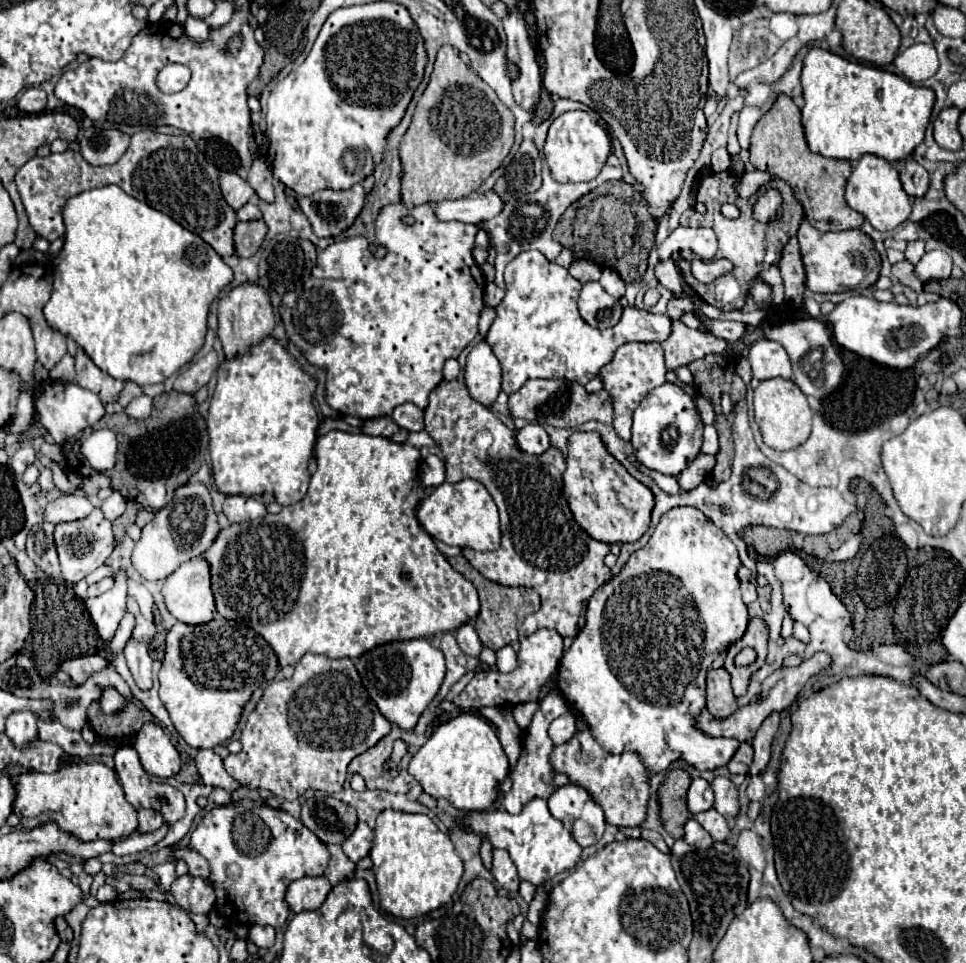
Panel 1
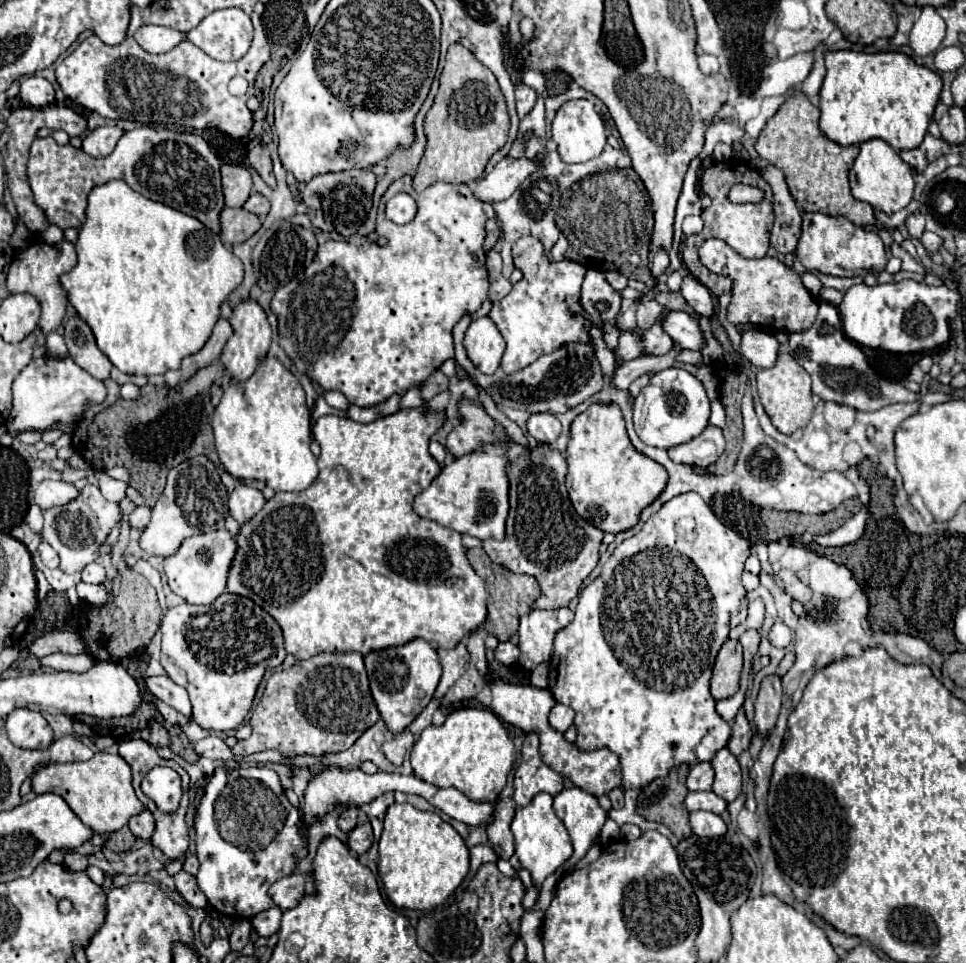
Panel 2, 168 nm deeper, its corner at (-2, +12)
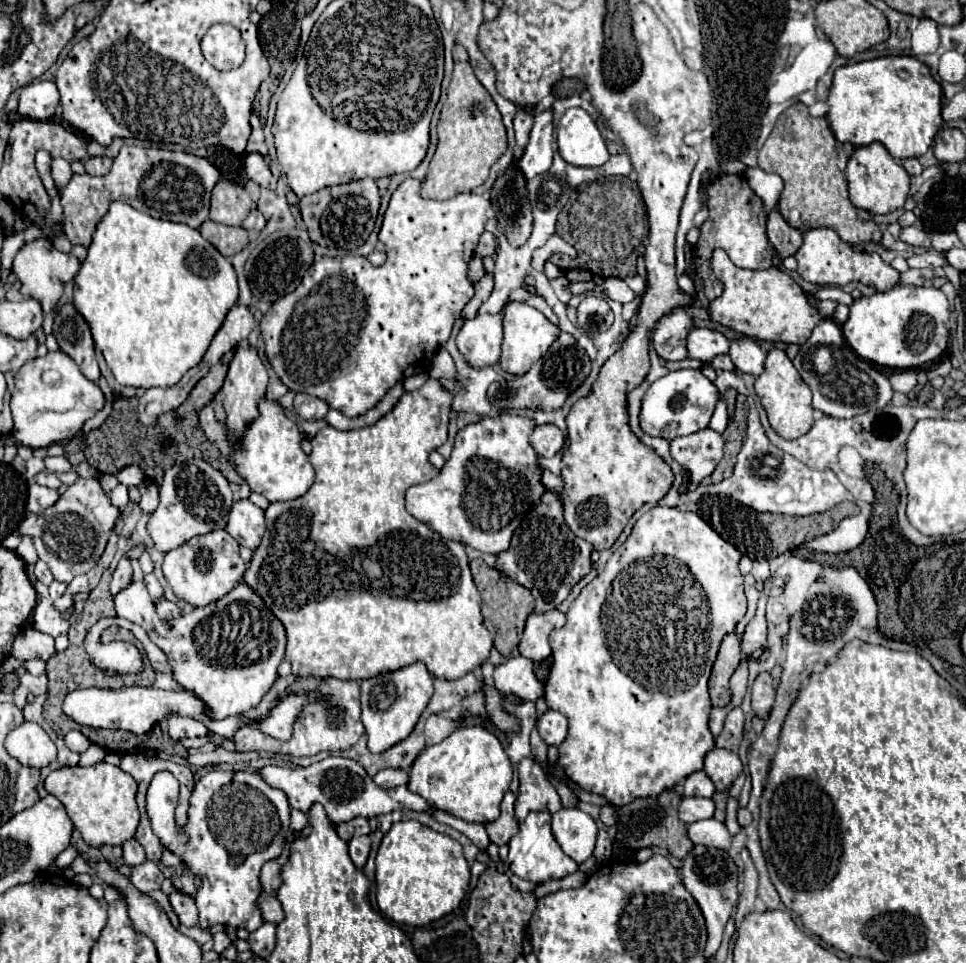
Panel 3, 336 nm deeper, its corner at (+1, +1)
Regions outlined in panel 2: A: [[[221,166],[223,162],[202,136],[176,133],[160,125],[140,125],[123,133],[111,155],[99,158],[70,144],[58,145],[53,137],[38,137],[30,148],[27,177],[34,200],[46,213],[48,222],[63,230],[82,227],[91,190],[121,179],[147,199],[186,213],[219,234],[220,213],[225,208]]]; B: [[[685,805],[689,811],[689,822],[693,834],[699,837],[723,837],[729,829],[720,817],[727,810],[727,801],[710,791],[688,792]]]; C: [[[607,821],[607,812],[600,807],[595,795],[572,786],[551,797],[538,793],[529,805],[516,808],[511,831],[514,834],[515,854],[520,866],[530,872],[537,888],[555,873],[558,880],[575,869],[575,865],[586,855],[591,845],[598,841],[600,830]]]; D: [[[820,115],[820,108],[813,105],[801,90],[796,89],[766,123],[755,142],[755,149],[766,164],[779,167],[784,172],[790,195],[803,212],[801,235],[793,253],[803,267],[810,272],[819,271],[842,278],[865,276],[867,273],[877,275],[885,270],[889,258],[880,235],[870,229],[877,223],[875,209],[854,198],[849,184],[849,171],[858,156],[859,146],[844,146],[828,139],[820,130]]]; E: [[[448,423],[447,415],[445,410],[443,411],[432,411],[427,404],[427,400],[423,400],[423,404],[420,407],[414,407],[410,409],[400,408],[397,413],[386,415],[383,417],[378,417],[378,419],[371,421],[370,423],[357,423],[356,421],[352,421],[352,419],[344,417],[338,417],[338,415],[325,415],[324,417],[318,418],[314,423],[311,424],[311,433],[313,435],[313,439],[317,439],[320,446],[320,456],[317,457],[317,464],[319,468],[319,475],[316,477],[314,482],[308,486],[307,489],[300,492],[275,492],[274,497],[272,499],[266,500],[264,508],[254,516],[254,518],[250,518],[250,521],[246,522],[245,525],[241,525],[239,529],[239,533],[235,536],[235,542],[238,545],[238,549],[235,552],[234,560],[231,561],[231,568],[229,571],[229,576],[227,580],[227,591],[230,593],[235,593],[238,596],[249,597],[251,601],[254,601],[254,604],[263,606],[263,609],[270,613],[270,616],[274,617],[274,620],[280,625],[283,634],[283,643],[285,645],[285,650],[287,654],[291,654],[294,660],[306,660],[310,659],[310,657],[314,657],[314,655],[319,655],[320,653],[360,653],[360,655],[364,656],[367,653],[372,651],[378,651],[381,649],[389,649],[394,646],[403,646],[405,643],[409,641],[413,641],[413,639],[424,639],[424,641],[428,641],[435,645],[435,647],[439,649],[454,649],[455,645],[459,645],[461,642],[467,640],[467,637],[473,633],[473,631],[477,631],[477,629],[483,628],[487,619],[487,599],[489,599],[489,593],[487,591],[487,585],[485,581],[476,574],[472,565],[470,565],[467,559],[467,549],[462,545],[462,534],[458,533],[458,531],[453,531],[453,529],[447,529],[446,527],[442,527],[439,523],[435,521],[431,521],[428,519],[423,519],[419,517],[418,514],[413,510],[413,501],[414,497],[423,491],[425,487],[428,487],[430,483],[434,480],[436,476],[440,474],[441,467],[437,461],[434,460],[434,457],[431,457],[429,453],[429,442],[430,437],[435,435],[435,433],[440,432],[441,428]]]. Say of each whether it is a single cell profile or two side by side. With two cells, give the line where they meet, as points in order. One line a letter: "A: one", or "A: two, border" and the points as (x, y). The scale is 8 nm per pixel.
A: one
B: two, border (689, 812), (703, 809), (719, 815)
C: two, border (553, 798), (553, 810), (567, 831), (572, 846), (572, 853), (555, 872)
D: two, border (803, 212), (816, 211), (832, 216), (844, 216), (855, 224), (869, 229)
E: one

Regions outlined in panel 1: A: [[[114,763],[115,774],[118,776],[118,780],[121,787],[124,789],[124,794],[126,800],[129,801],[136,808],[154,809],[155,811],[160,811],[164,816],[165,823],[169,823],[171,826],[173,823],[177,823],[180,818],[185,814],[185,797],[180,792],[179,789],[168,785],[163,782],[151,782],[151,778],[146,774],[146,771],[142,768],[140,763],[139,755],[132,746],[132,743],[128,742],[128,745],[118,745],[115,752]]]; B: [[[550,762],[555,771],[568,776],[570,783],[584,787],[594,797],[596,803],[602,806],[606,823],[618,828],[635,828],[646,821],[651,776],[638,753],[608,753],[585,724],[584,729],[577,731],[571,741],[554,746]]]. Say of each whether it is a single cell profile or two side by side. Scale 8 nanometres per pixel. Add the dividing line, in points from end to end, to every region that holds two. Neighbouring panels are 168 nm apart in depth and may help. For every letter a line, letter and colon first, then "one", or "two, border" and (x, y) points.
A: one
B: one

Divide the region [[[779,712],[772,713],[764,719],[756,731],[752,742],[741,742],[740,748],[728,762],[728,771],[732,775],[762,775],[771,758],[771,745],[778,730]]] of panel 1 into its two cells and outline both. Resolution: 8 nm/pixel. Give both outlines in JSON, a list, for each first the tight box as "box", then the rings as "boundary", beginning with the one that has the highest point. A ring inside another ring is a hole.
[{"box":[748,712,782,775],"boundary":[[[779,712],[772,713],[764,719],[756,731],[751,745],[753,747],[753,763],[750,765],[748,775],[762,775],[767,769],[771,758],[771,745],[778,730],[779,720],[782,716]]]},{"box":[728,742,753,775],"boundary":[[[741,742],[740,748],[728,762],[728,771],[732,775],[747,775],[750,765],[753,763],[753,747],[751,742]]]}]

